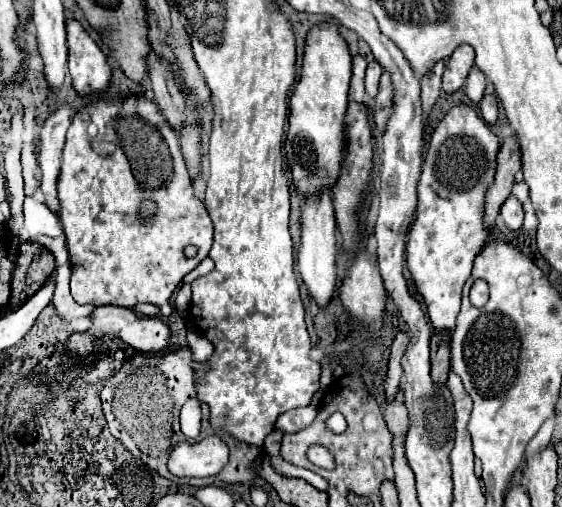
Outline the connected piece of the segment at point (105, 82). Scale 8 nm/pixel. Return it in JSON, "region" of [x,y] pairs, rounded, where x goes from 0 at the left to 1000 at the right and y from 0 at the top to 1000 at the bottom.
{"region":[[[130,34],[119,37],[119,89],[123,89],[123,148],[130,176],[141,191],[162,183],[187,183],[198,156],[198,132],[176,89],[155,69],[144,45]]]}

